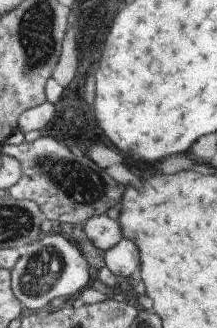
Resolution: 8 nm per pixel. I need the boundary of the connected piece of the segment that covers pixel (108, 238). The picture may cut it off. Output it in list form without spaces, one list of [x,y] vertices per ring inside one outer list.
[[[105,214],[94,215],[82,225],[86,238],[94,248],[105,251],[112,248],[121,238],[118,223]]]

